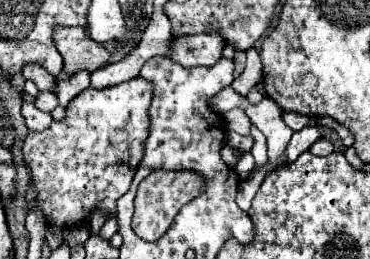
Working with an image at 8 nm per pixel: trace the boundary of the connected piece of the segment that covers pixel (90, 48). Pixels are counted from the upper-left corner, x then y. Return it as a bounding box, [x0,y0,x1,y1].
[52,26,110,72]

